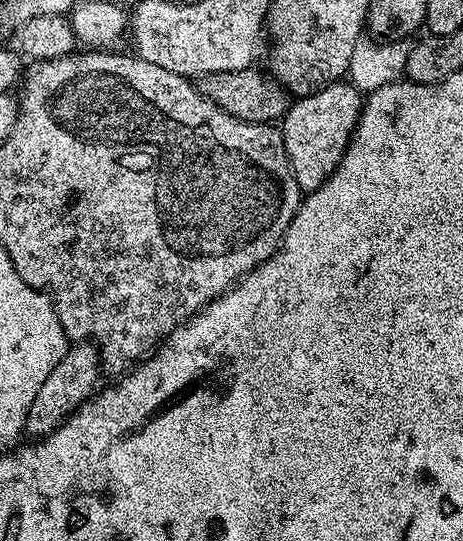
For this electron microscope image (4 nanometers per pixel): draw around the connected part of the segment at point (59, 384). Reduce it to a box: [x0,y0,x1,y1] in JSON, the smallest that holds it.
[24,340,102,438]

